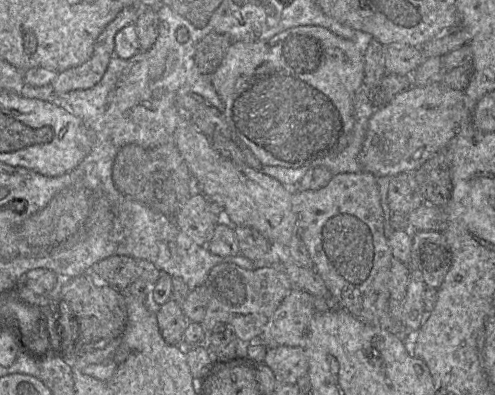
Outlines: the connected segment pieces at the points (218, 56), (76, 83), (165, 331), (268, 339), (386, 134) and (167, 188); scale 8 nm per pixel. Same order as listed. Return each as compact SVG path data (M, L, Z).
M211 32L195 48L195 63L202 74L211 75L221 63L232 40L223 33Z
M136 6L122 9L98 36L91 57L83 64L58 73L51 83L57 94L95 86L103 77L114 53L114 38L123 27L134 24Z
M173 299L160 306L156 314L160 333L169 345L178 345L183 340L183 334L188 324L182 308Z
M291 289L263 327L260 342L267 349L279 346L304 348L308 325L314 313L314 296Z
M438 82L422 87L411 85L386 105L374 108L359 154L362 172L375 177L414 173L432 155L447 147L455 136L463 106L464 91Z
M174 142L147 149L136 144L123 146L115 158L112 179L123 195L168 218L174 218L190 197L191 172Z

